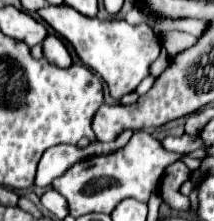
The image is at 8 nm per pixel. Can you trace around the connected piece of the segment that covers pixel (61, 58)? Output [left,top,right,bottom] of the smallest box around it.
[43,36,71,68]

